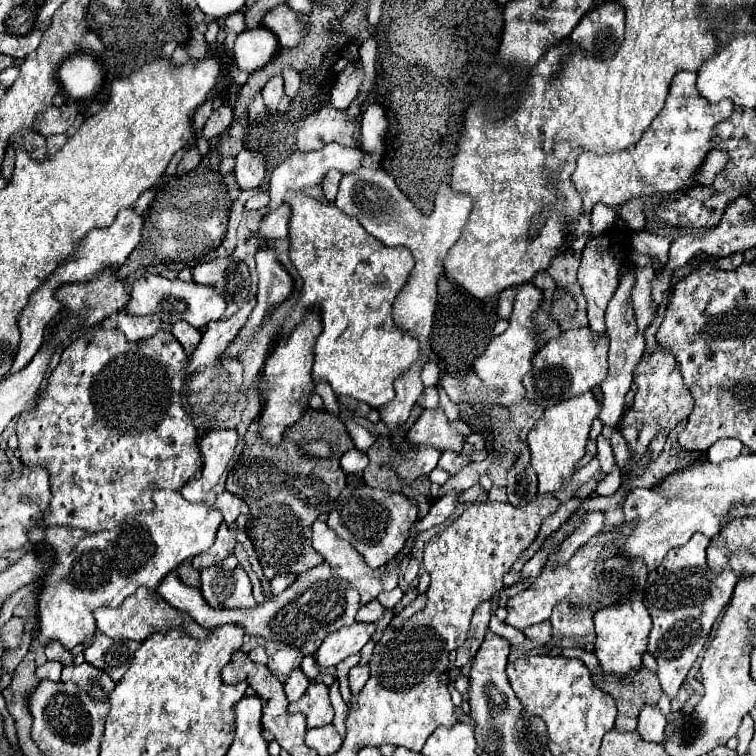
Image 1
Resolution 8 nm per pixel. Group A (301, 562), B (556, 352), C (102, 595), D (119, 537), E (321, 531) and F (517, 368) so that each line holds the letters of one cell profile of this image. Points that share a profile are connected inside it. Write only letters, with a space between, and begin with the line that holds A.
A
B
C D
E
F

